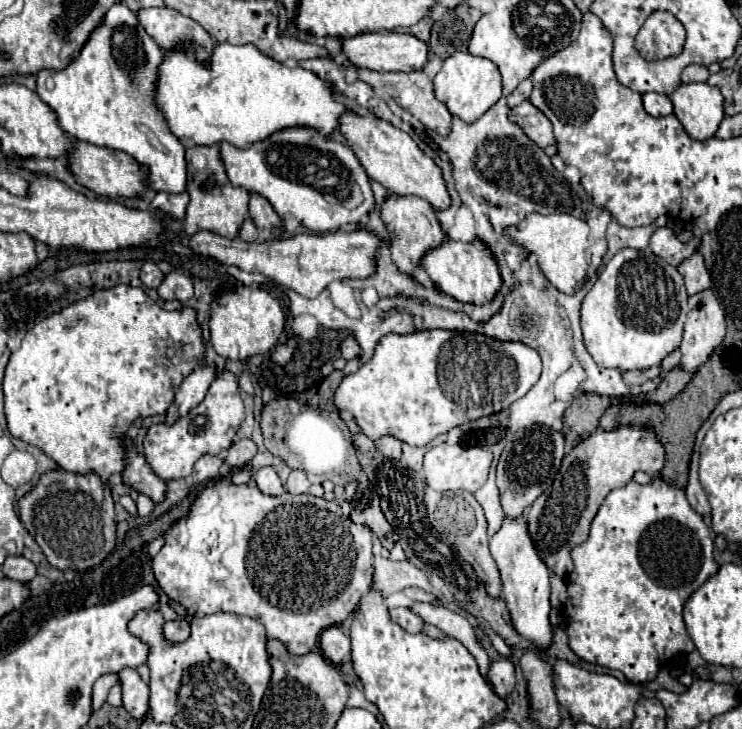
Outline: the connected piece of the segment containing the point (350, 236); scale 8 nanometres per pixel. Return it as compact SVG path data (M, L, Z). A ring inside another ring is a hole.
M357 228L353 232L329 232L329 234L297 234L293 238L287 240L271 240L271 242L253 242L253 244L245 244L241 238L235 240L227 240L223 236L217 236L213 232L197 232L195 236L187 236L185 242L199 254L203 256L211 256L215 260L219 260L221 264L235 264L241 270L247 272L259 272L265 274L267 278L275 280L281 286L287 286L295 292L299 292L305 298L317 298L333 280L345 280L345 278L369 278L375 274L375 258L379 254L379 250L383 246L389 246L387 240L381 240L375 232L365 230L365 228Z

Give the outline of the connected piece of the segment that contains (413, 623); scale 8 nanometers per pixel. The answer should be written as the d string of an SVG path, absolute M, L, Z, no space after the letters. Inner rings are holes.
M393 608L389 610L389 616L395 624L399 624L407 632L421 632L423 628L423 620L417 614L413 614L409 608Z

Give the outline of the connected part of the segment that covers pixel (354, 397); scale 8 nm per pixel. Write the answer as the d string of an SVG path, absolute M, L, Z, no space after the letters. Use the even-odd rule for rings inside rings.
M437 328L411 332L409 336L385 336L377 344L373 358L365 362L355 374L343 378L333 394L333 402L339 410L351 412L361 432L371 440L395 436L409 446L427 446L433 438L449 432L455 426L509 408L515 400L529 392L539 376L541 358L525 344L489 340L485 334L449 332Z

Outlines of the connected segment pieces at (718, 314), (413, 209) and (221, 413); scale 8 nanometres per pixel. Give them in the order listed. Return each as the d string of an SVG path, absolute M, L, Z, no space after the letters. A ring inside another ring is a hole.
M713 290L689 298L689 314L685 322L681 350L681 370L695 374L707 362L711 352L725 338L725 312L719 306Z
M391 194L391 196L387 196L385 204L381 206L381 218L383 218L383 222L387 224L387 228L393 234L391 240L389 240L391 242L389 250L391 250L393 262L397 264L397 268L403 274L413 278L415 268L421 266L421 258L429 250L441 246L443 240L445 240L445 236L441 232L441 226L439 226L437 218L435 218L433 208L425 200L421 200L417 196L393 196Z
M223 370L211 382L205 400L197 408L193 408L187 416L179 418L173 426L155 424L147 430L147 436L143 440L147 464L163 480L189 478L195 462L201 456L205 456L205 454L217 456L231 446L231 442L233 442L237 430L241 428L243 420L245 420L245 408L243 408L241 396L239 396L237 376L229 370Z

